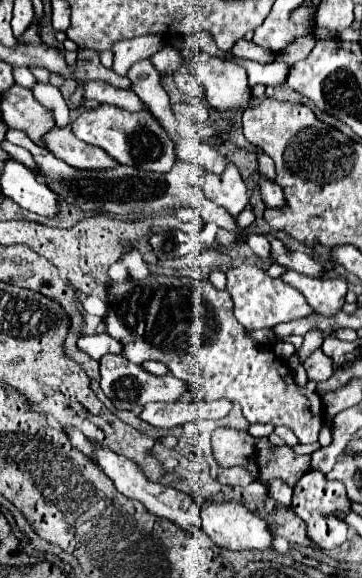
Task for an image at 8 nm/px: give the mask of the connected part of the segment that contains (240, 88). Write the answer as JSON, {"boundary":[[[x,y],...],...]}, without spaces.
{"boundary":[[[201,54],[193,62],[183,62],[197,74],[205,86],[207,104],[219,112],[245,110],[251,100],[251,86],[243,66],[209,54]]]}

